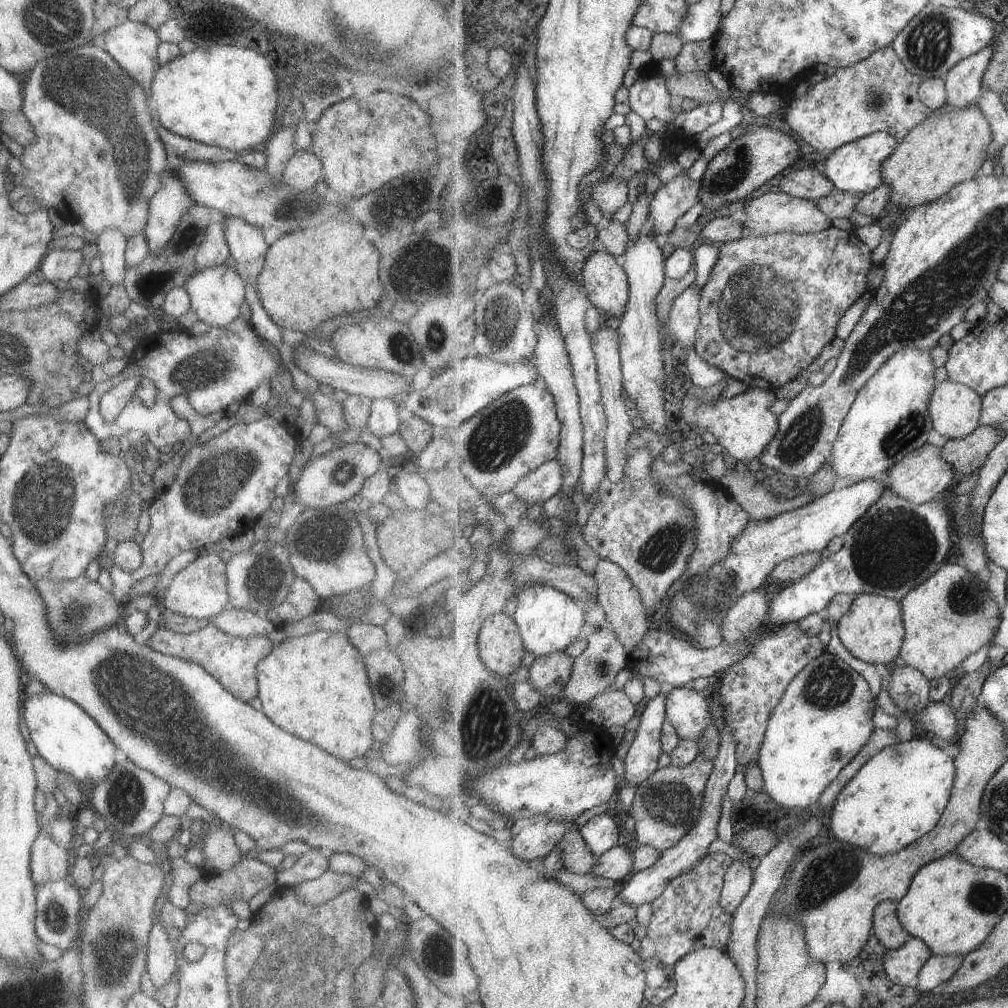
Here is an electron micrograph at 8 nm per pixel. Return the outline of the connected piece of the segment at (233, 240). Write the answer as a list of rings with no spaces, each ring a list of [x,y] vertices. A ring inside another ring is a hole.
[[[224,216],[222,228],[232,268],[237,271],[244,286],[254,286],[268,244],[258,227],[243,219]]]

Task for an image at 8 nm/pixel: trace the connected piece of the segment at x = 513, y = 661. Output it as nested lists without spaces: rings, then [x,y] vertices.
[[[503,612],[486,618],[478,638],[480,655],[489,670],[507,678],[519,672],[525,654],[520,626]]]

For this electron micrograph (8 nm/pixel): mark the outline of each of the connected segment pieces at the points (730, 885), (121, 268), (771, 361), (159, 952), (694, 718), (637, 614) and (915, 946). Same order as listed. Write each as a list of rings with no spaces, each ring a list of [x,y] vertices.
[[[734,861],[727,871],[724,890],[720,902],[729,914],[737,912],[738,906],[745,900],[753,886],[754,873],[747,862]]]
[[[104,230],[94,239],[97,244],[98,256],[101,262],[102,280],[110,285],[122,282],[126,267],[124,266],[124,250],[126,238],[120,230]]]
[[[836,226],[812,235],[771,233],[761,236],[745,236],[742,239],[725,243],[720,246],[720,257],[715,263],[713,276],[700,292],[702,296],[700,302],[702,321],[698,330],[698,342],[695,343],[695,352],[708,362],[710,368],[724,370],[731,378],[748,384],[749,387],[775,391],[783,384],[795,380],[807,366],[811,366],[821,356],[825,346],[829,346],[835,340],[841,317],[869,290],[867,274],[874,265],[871,248],[857,234]]]
[[[156,912],[146,942],[145,971],[149,974],[149,980],[157,994],[162,992],[177,968],[177,952],[174,950],[173,944],[173,942],[169,942],[167,932],[161,926],[161,920]]]
[[[689,686],[674,687],[668,694],[666,700],[666,717],[671,721],[671,724],[675,726],[675,730],[677,730],[678,735],[682,739],[691,739],[697,742],[700,742],[703,733],[712,723],[711,710],[709,710],[707,700],[703,698],[701,692],[693,690]]]
[[[603,557],[597,563],[593,576],[598,582],[598,602],[605,610],[606,619],[612,624],[615,635],[625,647],[625,651],[630,654],[651,629],[648,608],[643,602],[640,590],[621,566]]]
[[[910,937],[901,948],[887,950],[882,965],[896,985],[917,990],[921,969],[932,956],[932,950],[926,942]]]

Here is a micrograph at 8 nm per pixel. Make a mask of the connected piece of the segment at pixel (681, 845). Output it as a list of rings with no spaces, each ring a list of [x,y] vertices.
[[[725,724],[721,734],[721,746],[714,760],[712,776],[708,780],[700,817],[697,818],[696,824],[692,826],[692,829],[685,835],[685,838],[662,853],[661,858],[653,866],[634,872],[628,881],[623,882],[624,885],[619,897],[625,902],[636,907],[641,906],[641,904],[652,904],[652,902],[655,902],[665,892],[665,889],[674,878],[681,876],[687,870],[693,870],[703,860],[703,857],[708,854],[709,846],[719,838],[717,836],[717,822],[721,818],[721,804],[725,802],[725,799],[728,799],[727,788],[729,788],[733,776],[737,774],[738,767],[737,743],[734,739],[734,734],[727,724]]]

